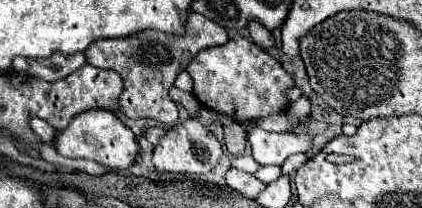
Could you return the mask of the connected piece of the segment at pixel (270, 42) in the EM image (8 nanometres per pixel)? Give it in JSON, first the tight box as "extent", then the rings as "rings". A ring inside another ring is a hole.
{"extent":[247,20,275,50],"rings":[[[253,20],[253,24],[249,24],[247,30],[249,30],[251,40],[253,40],[257,46],[261,46],[263,50],[269,50],[269,48],[275,46],[275,38],[273,38],[273,34],[271,34],[261,22]]]}

